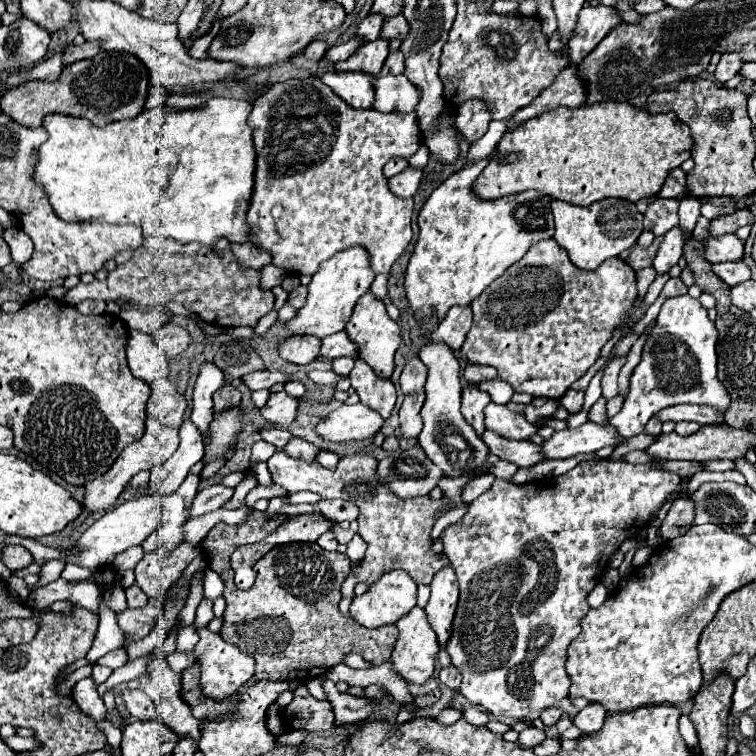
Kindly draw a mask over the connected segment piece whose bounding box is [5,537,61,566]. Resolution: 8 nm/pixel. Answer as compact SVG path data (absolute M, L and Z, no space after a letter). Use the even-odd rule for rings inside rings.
M7 537L5 545L7 545L7 543L19 543L19 545L23 545L25 549L29 549L34 561L39 566L42 566L43 563L49 560L61 559L61 551L57 551L55 547L44 546L34 539L23 539L23 537Z

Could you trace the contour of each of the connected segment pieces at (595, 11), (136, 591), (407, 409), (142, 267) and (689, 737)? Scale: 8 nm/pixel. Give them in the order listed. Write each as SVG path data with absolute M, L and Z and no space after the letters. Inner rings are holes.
M585 5L579 11L577 21L577 33L569 39L569 57L573 63L581 63L603 39L603 35L609 35L611 29L621 25L623 19L619 17L615 7L605 5Z
M137 585L127 587L125 593L127 593L127 607L131 607L131 609L133 609L133 607L143 607L143 605L149 601L149 597L145 595L145 591L139 589Z
M405 395L405 401L399 409L401 435L405 439L415 439L421 433L421 427L423 427L423 419L421 419L423 401L425 401L425 395Z
M149 237L133 257L117 265L105 281L93 281L89 285L79 283L63 297L67 305L77 305L83 299L127 299L131 307L159 307L165 303L181 303L191 313L199 315L205 323L219 327L257 325L257 321L273 311L273 293L261 291L261 272L243 268L231 253L229 241L219 239L211 245L201 243L177 243L173 239Z
M687 715L679 719L679 733L687 746L695 753L700 752L699 740L694 725Z

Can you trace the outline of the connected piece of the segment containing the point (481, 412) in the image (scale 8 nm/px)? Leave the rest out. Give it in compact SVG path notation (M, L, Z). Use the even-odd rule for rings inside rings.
M465 387L463 389L463 403L461 403L461 413L465 417L465 421L477 431L477 435L481 437L485 433L485 407L491 403L489 393L481 391L479 387Z

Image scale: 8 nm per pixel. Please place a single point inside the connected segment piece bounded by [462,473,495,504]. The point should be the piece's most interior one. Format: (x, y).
(474, 488)

